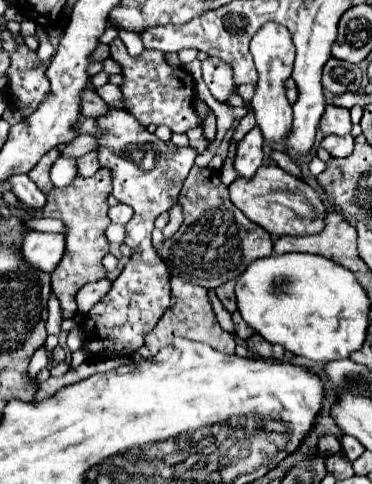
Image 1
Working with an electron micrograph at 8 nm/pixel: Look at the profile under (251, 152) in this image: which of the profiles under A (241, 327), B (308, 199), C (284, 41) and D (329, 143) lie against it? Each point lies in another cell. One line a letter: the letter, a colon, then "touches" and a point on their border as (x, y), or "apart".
A: apart
B: touches (252, 177)
C: touches (260, 131)
D: apart

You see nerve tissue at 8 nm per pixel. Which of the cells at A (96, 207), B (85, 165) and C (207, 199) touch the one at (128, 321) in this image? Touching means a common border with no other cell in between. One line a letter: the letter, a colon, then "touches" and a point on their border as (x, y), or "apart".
A: touches (110, 177)
B: touches (97, 158)
C: touches (183, 184)

